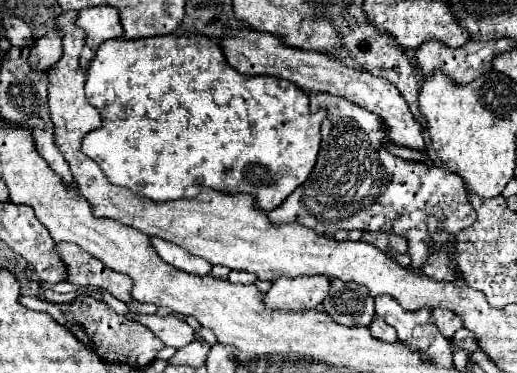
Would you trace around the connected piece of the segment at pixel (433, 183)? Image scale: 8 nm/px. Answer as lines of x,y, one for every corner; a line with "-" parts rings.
309,94
311,98
311,112
325,108
329,110
323,124
321,124
321,150
317,156
317,164
307,178
281,206
271,210
267,216
273,224
283,222
299,222
317,234
331,236
337,230
367,230
367,232
389,232
399,234
409,240
409,256
413,268
419,268
427,262
427,258
453,242
453,236
471,226
475,222
475,210
467,200
467,190
463,186
463,180
433,162
407,162
401,158
395,158
387,152
387,148
381,144
387,140
387,134
383,130
381,120
359,108
357,104
331,96
331,94

